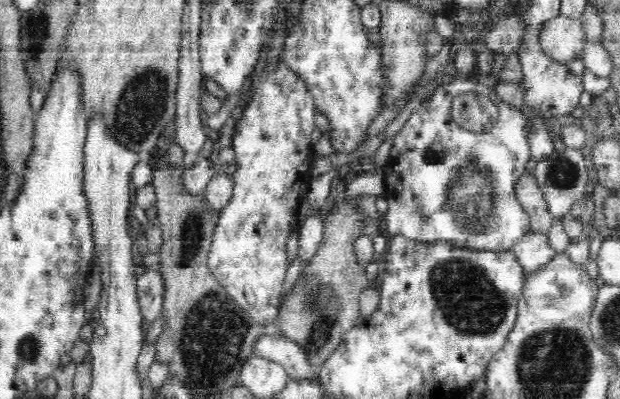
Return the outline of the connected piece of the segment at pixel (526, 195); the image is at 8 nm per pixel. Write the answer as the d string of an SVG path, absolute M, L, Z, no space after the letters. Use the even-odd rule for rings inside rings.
M524 174L514 185L518 203L524 208L529 216L530 231L534 233L547 234L555 223L555 218L551 216L546 205L546 199L542 195L542 190L538 187L538 180L534 174Z

